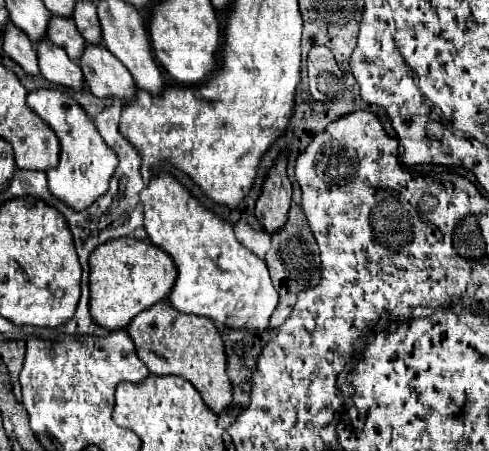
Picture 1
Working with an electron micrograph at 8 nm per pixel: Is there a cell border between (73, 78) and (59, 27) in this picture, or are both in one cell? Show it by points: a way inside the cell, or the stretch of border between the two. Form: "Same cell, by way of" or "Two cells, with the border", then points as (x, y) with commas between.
Two cells, with the border (47, 39), (50, 40), (51, 43), (56, 44), (56, 46), (63, 48), (66, 51), (66, 54), (72, 60), (78, 61)

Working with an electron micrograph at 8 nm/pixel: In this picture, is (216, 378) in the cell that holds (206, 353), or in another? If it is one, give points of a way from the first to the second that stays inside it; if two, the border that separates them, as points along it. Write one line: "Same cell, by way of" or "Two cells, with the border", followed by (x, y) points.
Same cell, by way of (216, 364)

